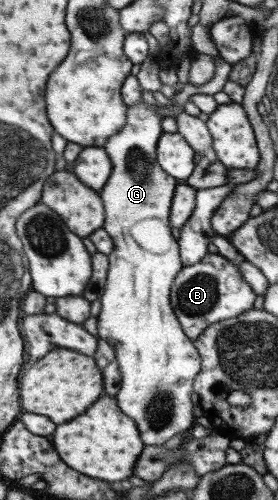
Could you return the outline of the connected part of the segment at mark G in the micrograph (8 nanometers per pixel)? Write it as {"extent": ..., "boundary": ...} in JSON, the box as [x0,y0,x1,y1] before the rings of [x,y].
{"extent":[97,101,201,445],"boundary":[[[143,101],[128,106],[127,122],[103,148],[113,168],[106,185],[99,191],[105,210],[103,229],[114,243],[114,250],[108,254],[109,270],[106,289],[100,297],[101,310],[97,315],[100,339],[114,343],[116,359],[122,375],[122,387],[116,395],[118,407],[134,419],[138,425],[144,445],[162,445],[178,433],[190,432],[196,423],[192,414],[193,383],[201,370],[201,358],[197,348],[182,329],[171,306],[171,288],[174,279],[183,268],[179,254],[179,243],[172,236],[170,209],[175,189],[181,181],[168,175],[158,163],[157,145],[163,134],[162,117],[157,114],[158,104]]]}

